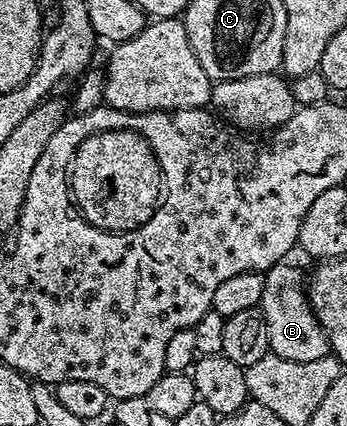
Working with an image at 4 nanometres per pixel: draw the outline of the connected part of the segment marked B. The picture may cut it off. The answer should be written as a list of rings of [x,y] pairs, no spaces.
[[[280,262],[265,273],[265,294],[261,294],[259,308],[265,318],[269,334],[270,355],[289,358],[289,362],[314,362],[331,352],[331,343],[311,309],[311,298],[305,276],[291,262]]]

